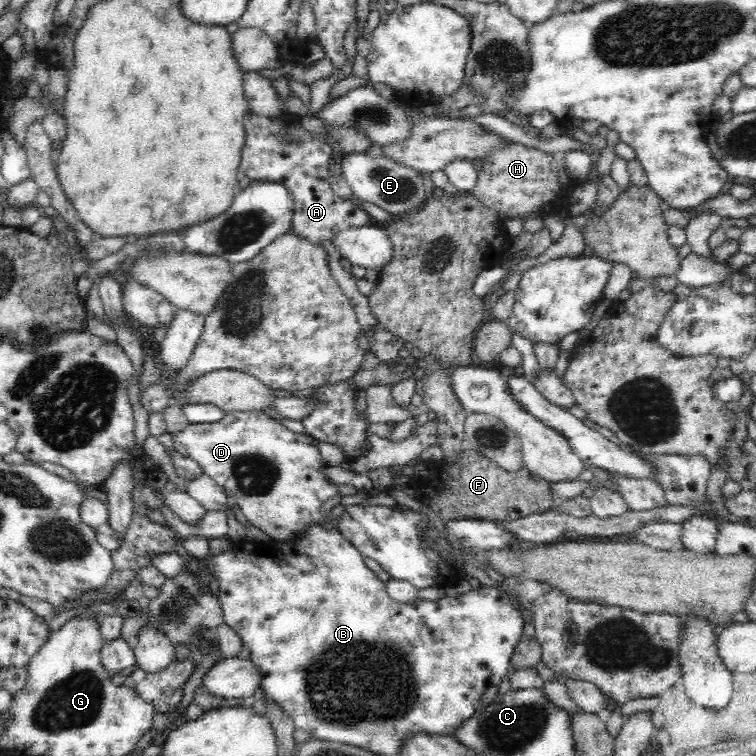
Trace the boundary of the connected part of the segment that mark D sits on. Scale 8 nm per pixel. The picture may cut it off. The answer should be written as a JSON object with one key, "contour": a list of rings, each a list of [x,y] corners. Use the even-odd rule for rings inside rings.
{"contour":[[[262,410],[232,411],[218,422],[188,423],[182,430],[174,431],[171,436],[174,450],[196,461],[201,470],[222,487],[226,496],[238,504],[246,520],[266,533],[271,541],[286,542],[312,522],[326,520],[324,504],[339,495],[336,485],[330,483],[322,473],[322,469],[328,466],[323,464],[318,449],[311,443],[314,438],[287,429]]]}

